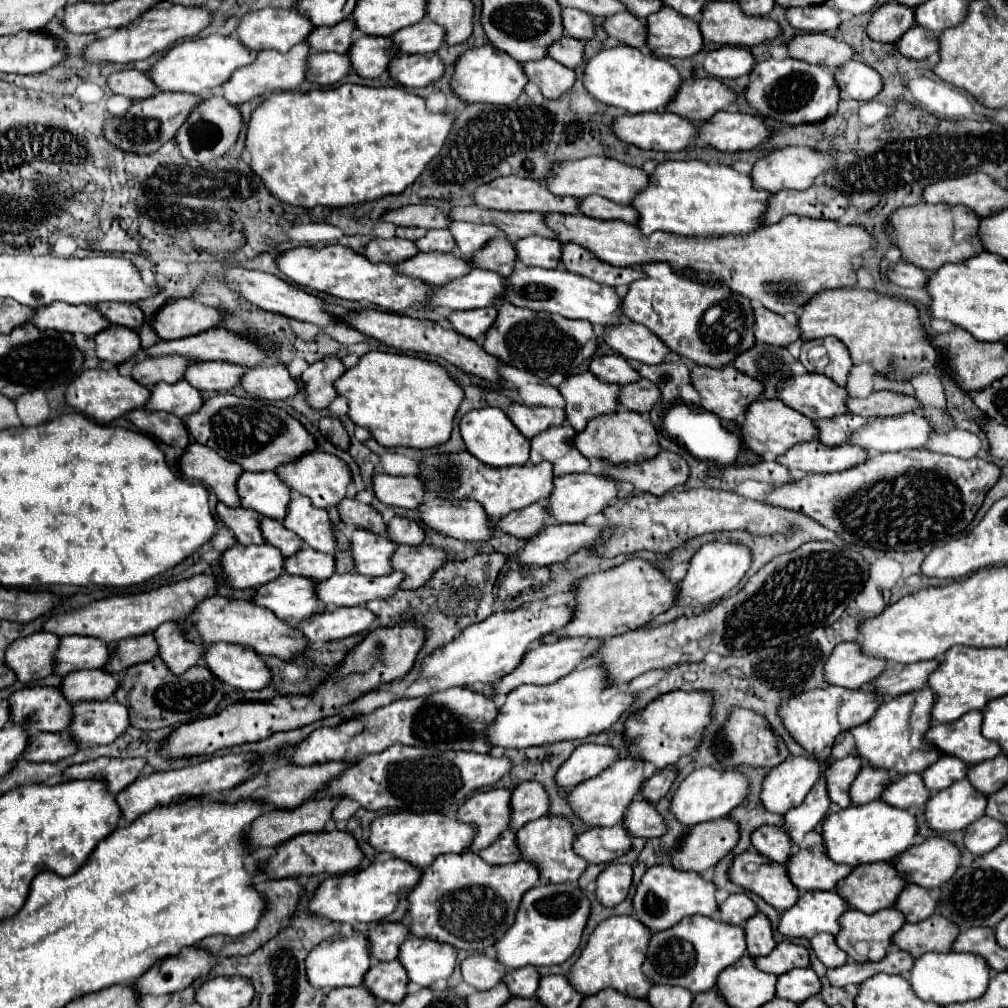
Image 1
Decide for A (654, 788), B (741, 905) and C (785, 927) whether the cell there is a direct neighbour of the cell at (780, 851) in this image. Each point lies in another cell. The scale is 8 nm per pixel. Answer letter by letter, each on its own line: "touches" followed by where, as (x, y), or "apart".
A: apart
B: apart
C: apart

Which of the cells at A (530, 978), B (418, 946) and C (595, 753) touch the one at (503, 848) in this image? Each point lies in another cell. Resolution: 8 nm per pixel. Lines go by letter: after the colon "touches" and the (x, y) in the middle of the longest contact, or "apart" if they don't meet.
A: apart
B: apart
C: apart

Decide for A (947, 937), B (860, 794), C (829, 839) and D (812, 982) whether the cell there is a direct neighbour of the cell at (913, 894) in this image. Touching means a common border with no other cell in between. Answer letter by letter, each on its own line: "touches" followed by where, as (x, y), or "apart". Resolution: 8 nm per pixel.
A: touches (920, 920)
B: apart
C: apart
D: apart

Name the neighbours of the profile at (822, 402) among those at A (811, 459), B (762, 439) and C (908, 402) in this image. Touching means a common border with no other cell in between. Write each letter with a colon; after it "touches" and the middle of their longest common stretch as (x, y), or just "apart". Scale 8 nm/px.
A: apart
B: touches (792, 408)
C: touches (846, 405)

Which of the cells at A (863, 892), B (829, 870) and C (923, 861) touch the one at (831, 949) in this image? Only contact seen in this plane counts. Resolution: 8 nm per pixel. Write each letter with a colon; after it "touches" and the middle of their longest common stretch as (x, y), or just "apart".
A: apart
B: apart
C: apart

